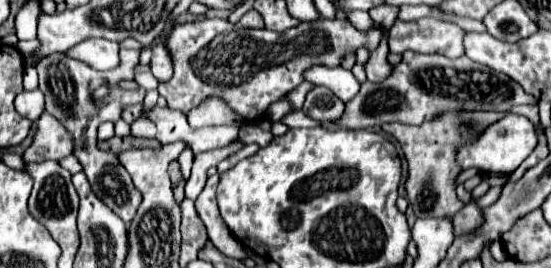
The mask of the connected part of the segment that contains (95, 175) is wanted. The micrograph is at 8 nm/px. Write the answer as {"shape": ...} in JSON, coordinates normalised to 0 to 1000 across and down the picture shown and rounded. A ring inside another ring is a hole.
{"shape":[[[102,194],[102,201],[91,201],[87,216],[80,216],[65,246],[69,291],[73,291],[73,336],[83,366],[83,418],[91,418],[105,455],[113,455],[113,470],[134,507],[134,582],[149,612],[152,649],[160,657],[160,679],[167,687],[171,724],[200,784],[207,784],[207,799],[214,799],[225,828],[236,828],[243,813],[250,761],[258,746],[258,724],[247,709],[240,657],[218,612],[214,582],[178,552],[174,485],[178,485],[181,455],[201,451],[207,459],[216,448],[225,388],[250,388],[260,377],[265,354],[263,332],[252,325],[247,336],[220,336],[214,321],[218,299],[243,291],[243,254],[240,254],[243,231],[247,231],[247,216],[225,209],[218,254],[200,261],[200,269],[174,269],[163,246],[156,246],[152,231],[127,224],[113,194]],[[181,321],[196,321],[200,343],[187,369],[171,373],[167,351]]]}

